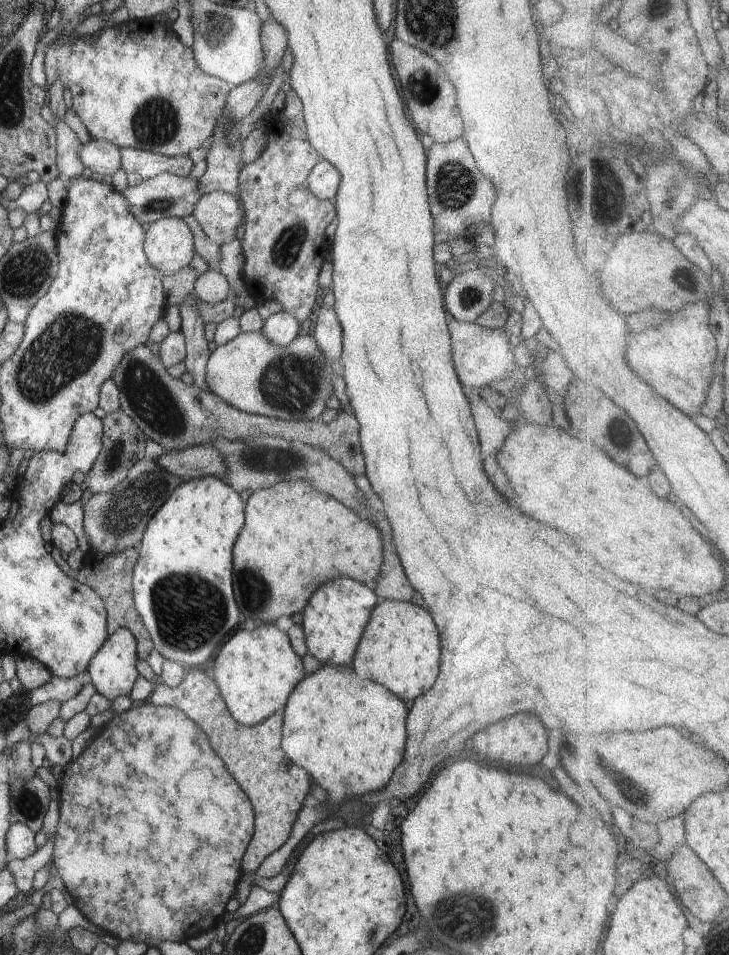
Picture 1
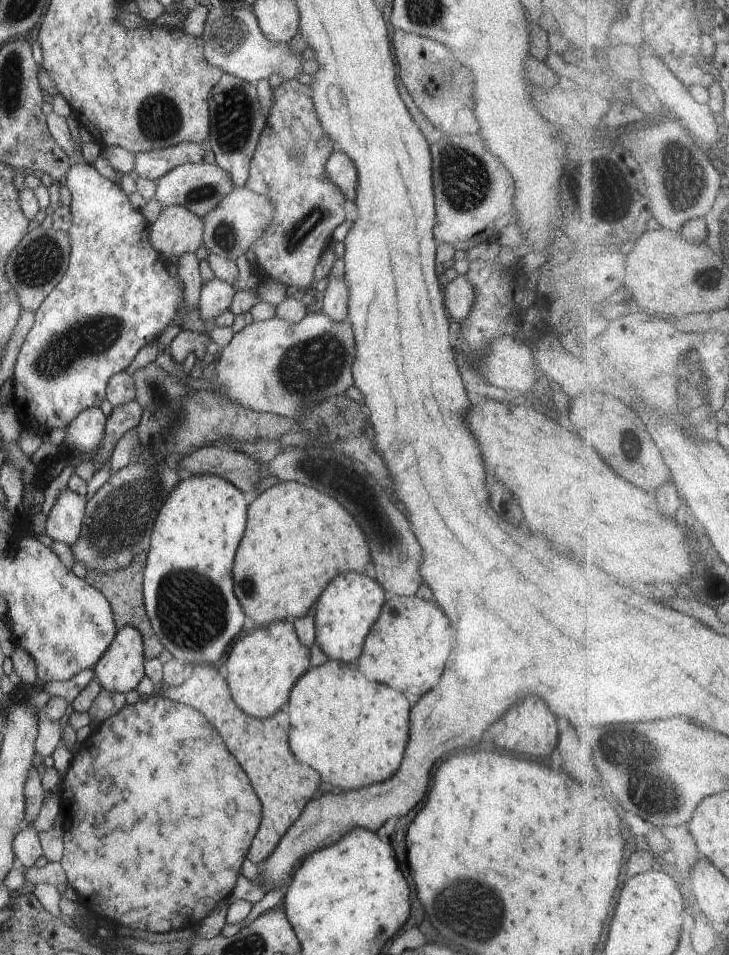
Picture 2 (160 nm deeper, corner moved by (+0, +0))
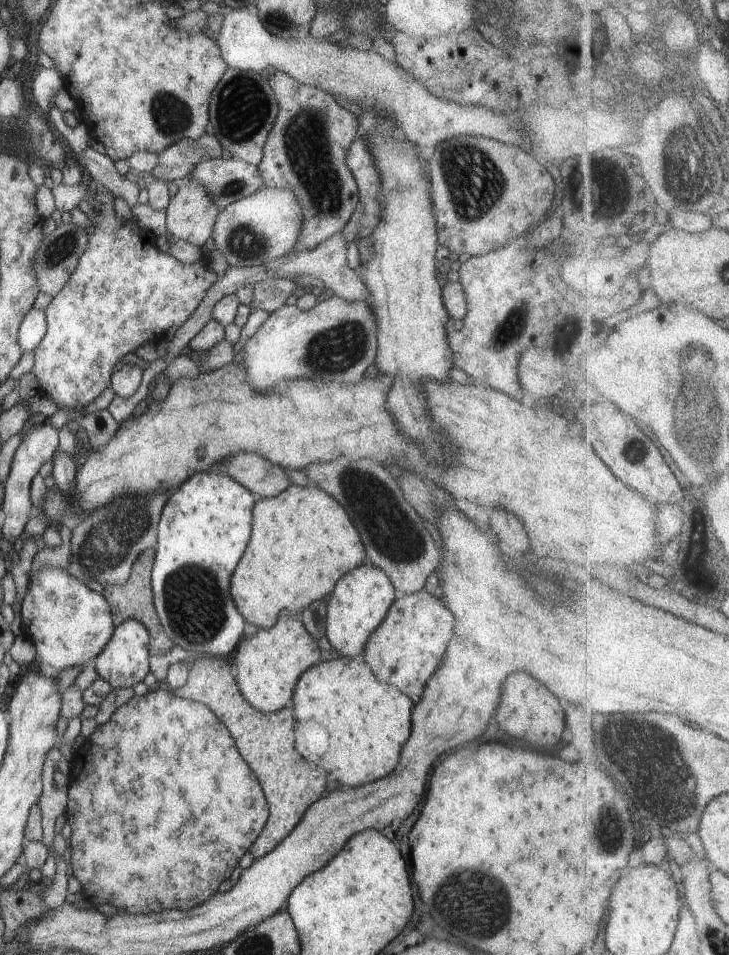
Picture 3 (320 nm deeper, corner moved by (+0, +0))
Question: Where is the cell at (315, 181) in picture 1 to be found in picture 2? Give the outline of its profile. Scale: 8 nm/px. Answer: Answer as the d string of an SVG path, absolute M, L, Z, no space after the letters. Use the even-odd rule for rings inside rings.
M334 150L325 161L324 171L327 178L342 192L345 200L354 202L358 182L351 159L344 152Z

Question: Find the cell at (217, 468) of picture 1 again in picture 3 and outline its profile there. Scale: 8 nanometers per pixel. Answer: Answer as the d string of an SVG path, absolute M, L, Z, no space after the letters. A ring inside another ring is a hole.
M239 453L239 456L225 460L225 464L216 471L229 475L260 498L274 497L291 485L283 469L259 455Z

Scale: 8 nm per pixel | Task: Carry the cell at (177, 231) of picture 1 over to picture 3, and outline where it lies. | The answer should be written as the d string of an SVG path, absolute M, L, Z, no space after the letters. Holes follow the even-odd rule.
M193 179L179 183L165 209L167 236L201 248L212 235L218 206L206 190Z

